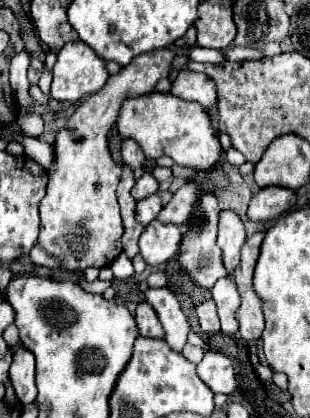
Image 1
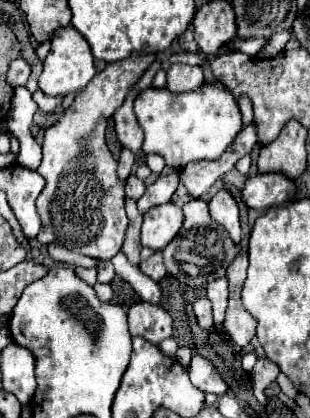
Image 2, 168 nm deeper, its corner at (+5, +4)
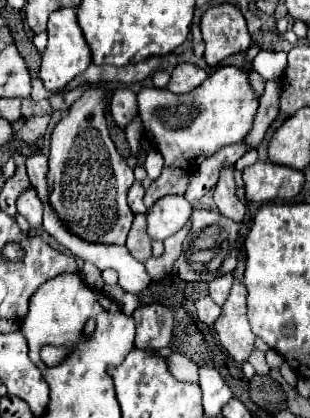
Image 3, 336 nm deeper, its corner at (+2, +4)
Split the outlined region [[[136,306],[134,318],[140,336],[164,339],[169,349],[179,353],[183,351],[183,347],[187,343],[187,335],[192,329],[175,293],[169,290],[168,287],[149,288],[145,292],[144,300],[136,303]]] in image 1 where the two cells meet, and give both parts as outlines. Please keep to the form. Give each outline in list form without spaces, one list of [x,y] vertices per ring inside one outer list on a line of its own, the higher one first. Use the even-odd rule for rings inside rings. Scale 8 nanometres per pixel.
[[[168,287],[149,288],[144,299],[151,304],[159,318],[166,345],[175,352],[182,352],[192,329],[176,294]]]
[[[147,300],[136,303],[136,314],[134,318],[138,327],[140,336],[148,338],[164,339],[163,327],[161,327],[159,318],[151,304]]]

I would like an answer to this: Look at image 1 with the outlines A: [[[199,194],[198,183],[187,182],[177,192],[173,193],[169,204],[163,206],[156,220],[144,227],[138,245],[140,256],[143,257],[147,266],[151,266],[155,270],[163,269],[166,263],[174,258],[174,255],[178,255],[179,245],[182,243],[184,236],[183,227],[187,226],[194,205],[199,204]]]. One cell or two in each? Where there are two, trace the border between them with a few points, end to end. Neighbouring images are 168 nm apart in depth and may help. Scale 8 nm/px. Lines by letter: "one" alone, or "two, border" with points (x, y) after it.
A: two, border (155, 220), (169, 223), (182, 227)

